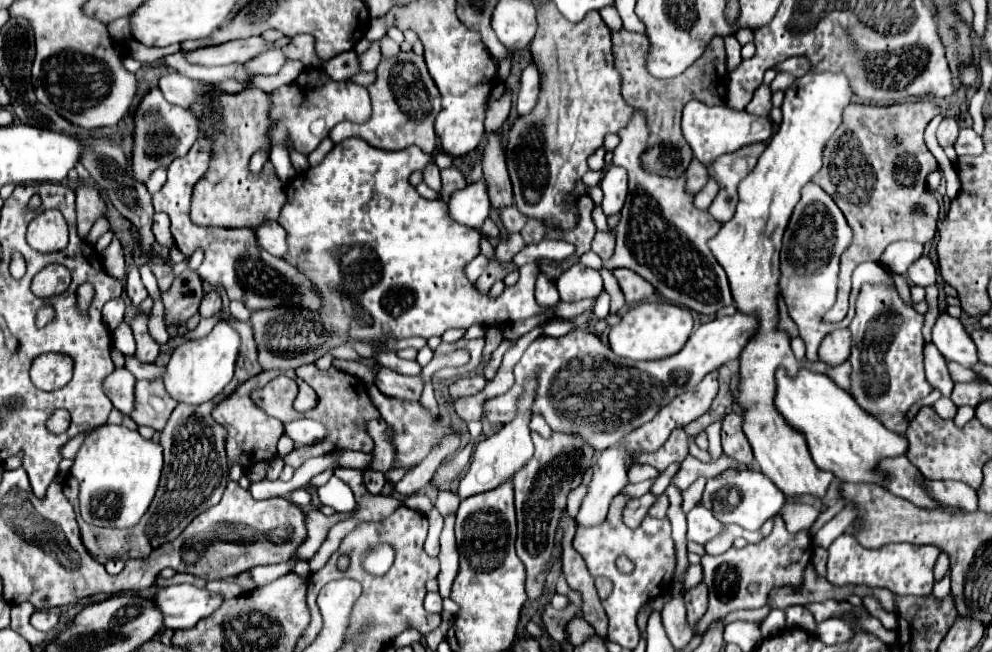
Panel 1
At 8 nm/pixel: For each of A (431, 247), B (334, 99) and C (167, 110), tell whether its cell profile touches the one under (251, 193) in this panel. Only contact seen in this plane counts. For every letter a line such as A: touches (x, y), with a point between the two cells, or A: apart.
A: touches (285, 204)
B: touches (268, 138)
C: touches (199, 119)

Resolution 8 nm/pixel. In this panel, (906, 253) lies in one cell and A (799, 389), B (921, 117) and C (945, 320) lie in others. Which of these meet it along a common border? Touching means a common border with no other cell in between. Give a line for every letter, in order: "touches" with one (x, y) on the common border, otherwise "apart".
A: apart
B: touches (899, 240)
C: apart

